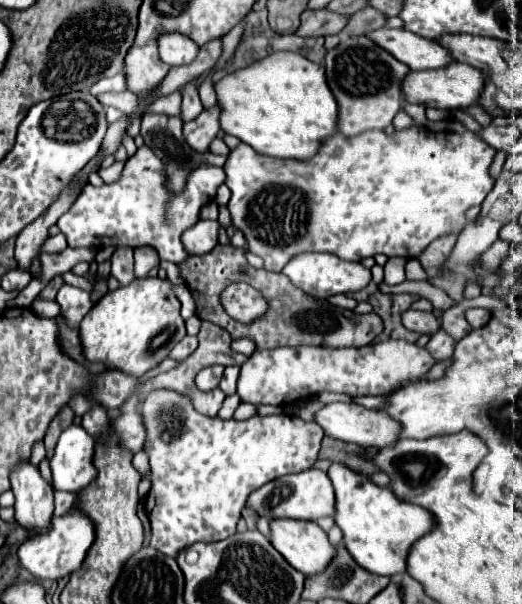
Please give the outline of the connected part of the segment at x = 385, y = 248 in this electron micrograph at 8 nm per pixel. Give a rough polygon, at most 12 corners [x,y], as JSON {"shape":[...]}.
{"shape":[[459,119],[239,143],[229,213],[281,271],[303,251],[417,257],[463,231],[497,153]]}

